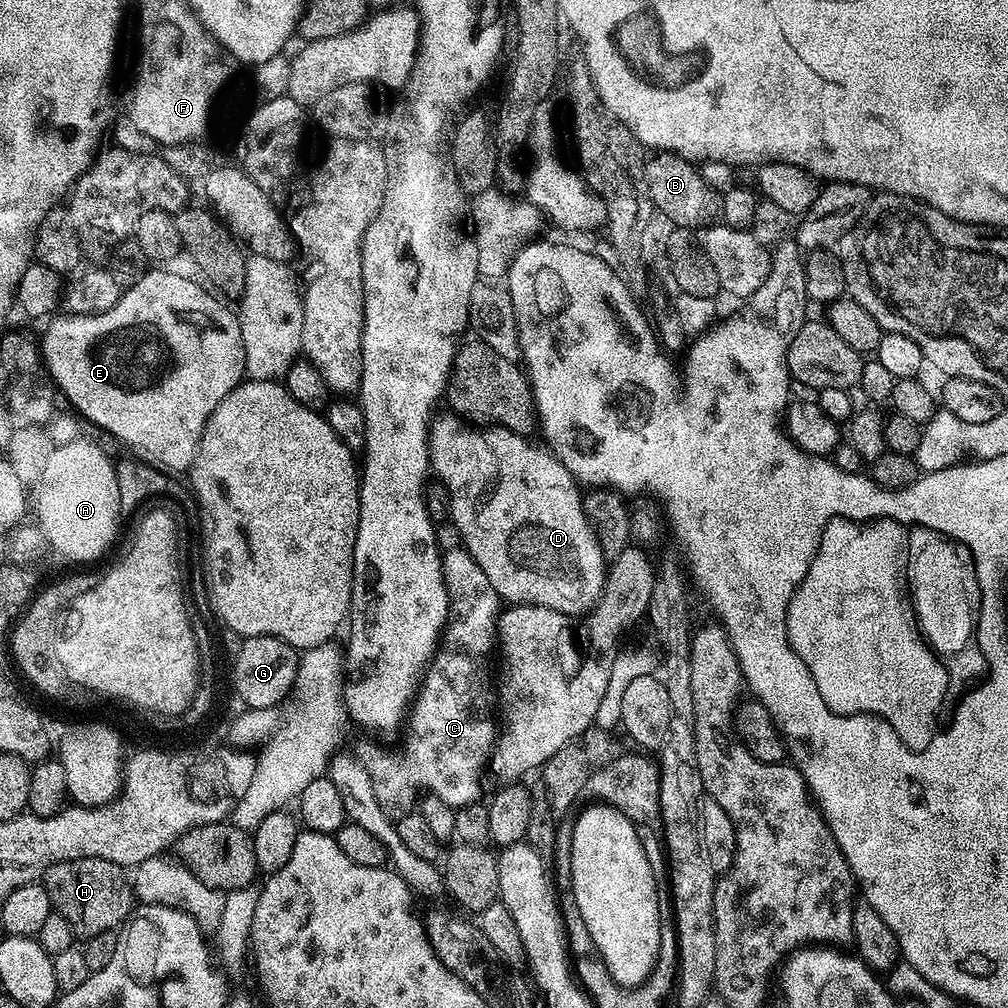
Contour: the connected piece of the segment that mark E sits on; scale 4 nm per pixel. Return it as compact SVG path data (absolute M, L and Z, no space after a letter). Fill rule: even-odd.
M149 270L137 284L127 285L120 301L105 313L53 315L47 321L44 340L42 336L39 341L43 367L72 408L89 423L132 448L137 461L172 474L191 469L210 414L246 376L237 313L200 284L176 272Z

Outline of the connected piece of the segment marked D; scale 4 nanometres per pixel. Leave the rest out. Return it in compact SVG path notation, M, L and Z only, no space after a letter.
M455 414L447 415L440 416L437 420L435 417L428 425L428 462L435 479L447 488L447 515L450 517L450 524L456 527L456 532L460 535L459 543L467 548L469 554L474 558L474 562L478 562L478 566L482 566L482 574L486 574L486 578L490 578L490 586L494 586L501 601L511 602L513 605L537 604L540 608L558 610L568 618L573 618L572 616L576 615L579 617L581 614L587 613L596 603L600 591L604 588L606 561L596 542L596 534L588 522L588 515L584 513L582 492L576 480L551 452L543 447L540 447L541 449L535 448L521 433L512 432L509 428L499 426L477 426Z

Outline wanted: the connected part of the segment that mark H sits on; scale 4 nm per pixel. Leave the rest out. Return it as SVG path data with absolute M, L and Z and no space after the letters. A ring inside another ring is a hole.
M78 858L51 864L42 877L53 909L70 922L77 937L87 938L119 929L134 907L134 893L121 865L102 858Z

